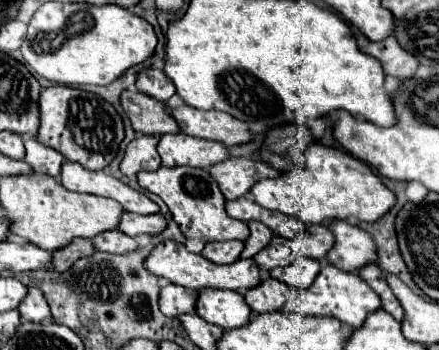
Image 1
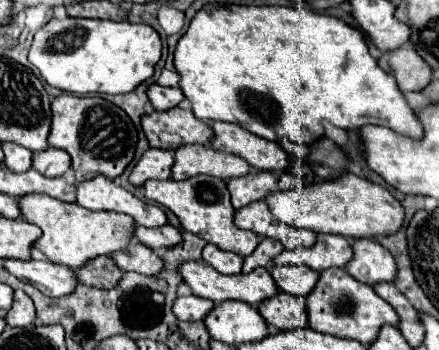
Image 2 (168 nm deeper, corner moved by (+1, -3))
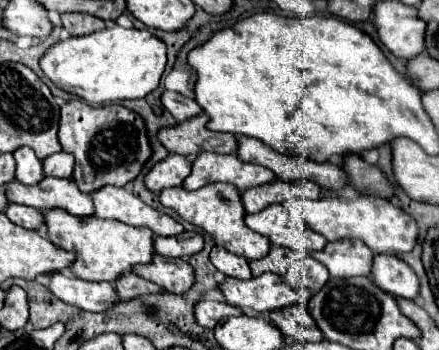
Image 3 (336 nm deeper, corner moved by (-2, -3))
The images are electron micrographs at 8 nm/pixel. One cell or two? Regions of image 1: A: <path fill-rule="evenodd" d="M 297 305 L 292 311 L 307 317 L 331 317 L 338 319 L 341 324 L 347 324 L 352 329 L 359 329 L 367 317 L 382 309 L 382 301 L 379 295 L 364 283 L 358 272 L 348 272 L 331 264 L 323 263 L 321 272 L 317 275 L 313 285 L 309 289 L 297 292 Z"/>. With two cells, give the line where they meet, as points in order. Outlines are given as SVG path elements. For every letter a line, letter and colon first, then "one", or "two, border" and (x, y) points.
A: one

